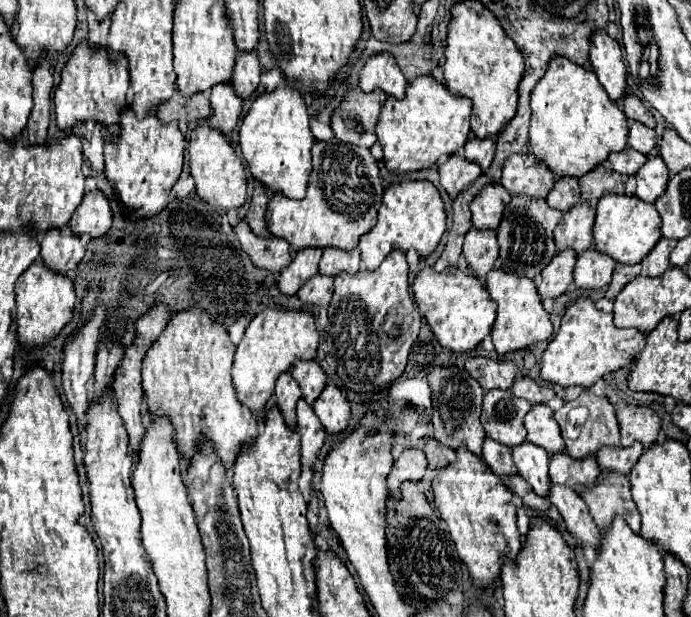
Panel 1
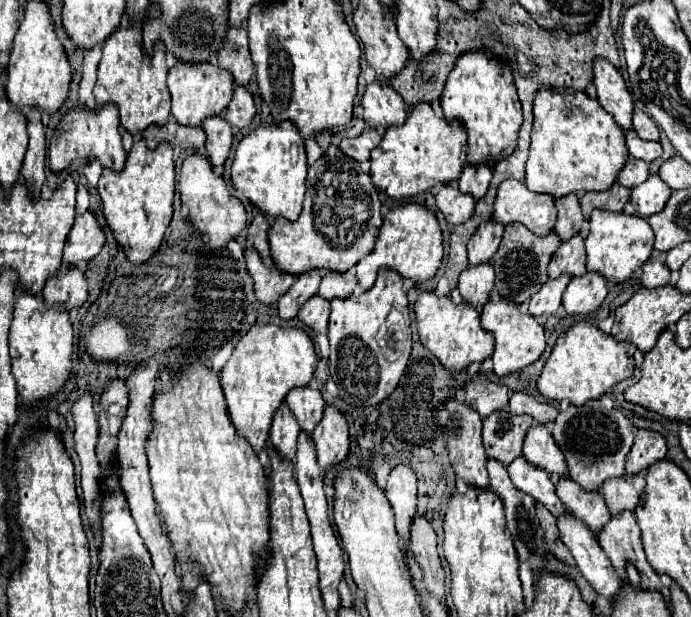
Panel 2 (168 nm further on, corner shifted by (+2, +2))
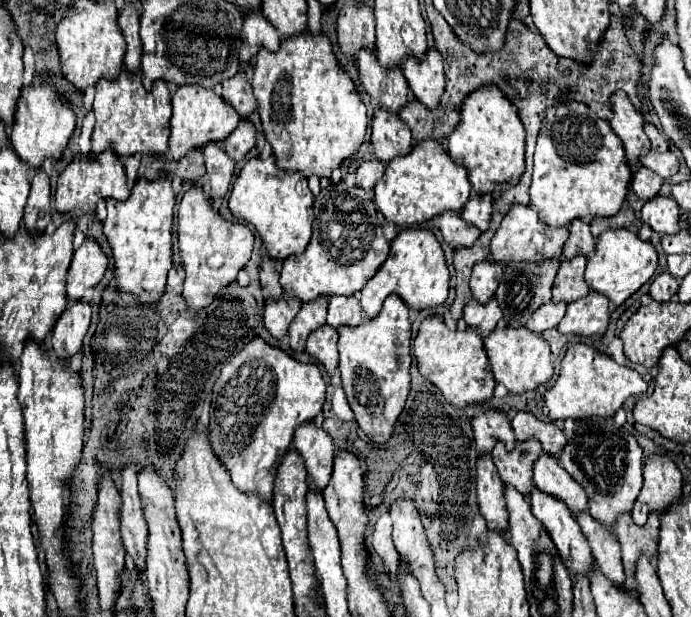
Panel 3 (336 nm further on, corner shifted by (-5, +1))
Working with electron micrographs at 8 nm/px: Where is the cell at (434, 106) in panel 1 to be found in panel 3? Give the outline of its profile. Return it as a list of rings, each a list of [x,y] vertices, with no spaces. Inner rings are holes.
[[[425,138],[423,142],[413,144],[413,148],[407,154],[395,156],[391,162],[387,162],[387,170],[385,170],[383,178],[377,180],[377,184],[375,184],[373,198],[375,198],[375,204],[379,206],[379,212],[387,220],[395,222],[401,228],[407,228],[407,226],[419,226],[421,222],[439,216],[443,210],[461,210],[463,202],[467,202],[467,198],[469,198],[469,192],[471,192],[471,184],[467,178],[467,168],[457,164],[449,156],[449,152],[441,146],[441,142]]]

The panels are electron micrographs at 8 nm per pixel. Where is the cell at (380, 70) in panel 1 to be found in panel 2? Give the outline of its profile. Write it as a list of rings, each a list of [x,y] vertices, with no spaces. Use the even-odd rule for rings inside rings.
[[[374,81],[366,87],[362,97],[362,117],[370,129],[384,133],[388,127],[406,121],[406,105],[402,97],[386,83]]]

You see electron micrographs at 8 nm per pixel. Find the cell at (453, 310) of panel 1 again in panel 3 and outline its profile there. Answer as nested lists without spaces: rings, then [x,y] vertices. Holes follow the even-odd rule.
[[[427,316],[421,322],[419,334],[413,342],[413,354],[421,374],[429,378],[453,406],[463,408],[493,396],[495,378],[489,370],[489,358],[483,348],[483,336],[479,328],[449,330],[441,316]]]

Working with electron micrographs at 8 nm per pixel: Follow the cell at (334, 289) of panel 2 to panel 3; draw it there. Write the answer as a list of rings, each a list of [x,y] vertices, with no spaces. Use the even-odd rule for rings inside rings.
[[[351,294],[351,296],[331,296],[329,298],[329,310],[327,310],[327,322],[331,322],[331,326],[341,326],[341,324],[349,324],[355,326],[363,320],[361,316],[361,306],[359,306],[359,296]]]

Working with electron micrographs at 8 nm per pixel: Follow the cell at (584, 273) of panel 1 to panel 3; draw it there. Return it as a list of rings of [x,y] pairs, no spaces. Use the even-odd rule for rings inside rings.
[[[589,290],[585,298],[579,298],[567,306],[565,318],[559,322],[559,330],[583,334],[583,336],[603,336],[609,324],[609,300],[595,290]]]

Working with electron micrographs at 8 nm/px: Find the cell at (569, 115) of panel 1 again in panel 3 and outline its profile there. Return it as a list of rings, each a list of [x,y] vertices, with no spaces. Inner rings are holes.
[[[563,102],[551,108],[551,116],[543,116],[541,132],[537,138],[537,148],[533,156],[533,182],[531,182],[531,204],[543,222],[551,226],[567,226],[573,218],[593,218],[593,216],[613,216],[625,196],[631,182],[631,168],[625,162],[625,150],[617,134],[611,130],[609,122],[595,116],[591,108],[583,102]]]

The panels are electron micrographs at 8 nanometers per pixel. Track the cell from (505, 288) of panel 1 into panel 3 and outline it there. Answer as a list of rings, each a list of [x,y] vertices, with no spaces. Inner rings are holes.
[[[497,326],[485,338],[485,350],[487,350],[489,366],[491,366],[495,380],[501,382],[511,394],[521,394],[521,392],[533,390],[553,376],[549,342],[541,334],[535,334],[533,330],[529,330],[525,326],[521,326],[521,328]]]

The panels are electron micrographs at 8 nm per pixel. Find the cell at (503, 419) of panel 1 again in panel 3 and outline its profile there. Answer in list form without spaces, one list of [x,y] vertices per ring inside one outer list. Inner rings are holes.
[[[529,438],[525,442],[515,442],[513,450],[507,450],[503,442],[495,444],[493,448],[493,462],[499,470],[499,476],[505,484],[515,486],[521,494],[529,494],[533,488],[533,462],[543,452],[541,442],[535,438]]]

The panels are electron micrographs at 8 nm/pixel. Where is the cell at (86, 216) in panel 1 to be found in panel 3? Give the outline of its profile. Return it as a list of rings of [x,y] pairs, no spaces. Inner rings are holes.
[[[91,236],[75,250],[69,272],[67,272],[67,296],[71,300],[83,298],[85,288],[97,286],[107,270],[107,256],[99,242]]]

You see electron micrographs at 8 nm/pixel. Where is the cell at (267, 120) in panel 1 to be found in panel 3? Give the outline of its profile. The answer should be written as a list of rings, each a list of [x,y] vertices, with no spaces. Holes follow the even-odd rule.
[[[275,154],[269,158],[253,156],[245,162],[233,184],[229,208],[237,220],[255,226],[267,246],[267,252],[277,260],[301,254],[311,238],[313,194],[307,186],[307,178],[301,172],[297,174],[297,170],[279,168]]]

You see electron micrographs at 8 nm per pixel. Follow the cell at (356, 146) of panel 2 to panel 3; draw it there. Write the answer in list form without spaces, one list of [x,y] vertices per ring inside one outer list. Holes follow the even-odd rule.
[[[373,158],[373,160],[361,162],[359,168],[357,168],[357,186],[361,186],[361,188],[371,192],[375,182],[383,176],[383,170],[385,170],[385,166],[383,166],[381,160]]]

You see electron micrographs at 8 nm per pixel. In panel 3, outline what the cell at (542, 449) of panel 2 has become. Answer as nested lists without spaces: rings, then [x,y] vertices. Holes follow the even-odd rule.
[[[541,454],[533,464],[533,482],[539,490],[561,498],[573,514],[587,510],[587,494],[551,454]]]

